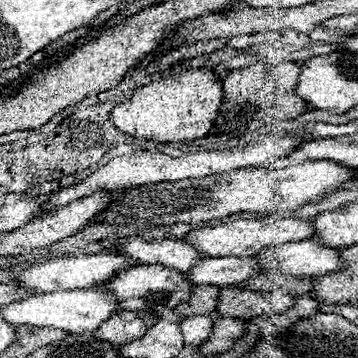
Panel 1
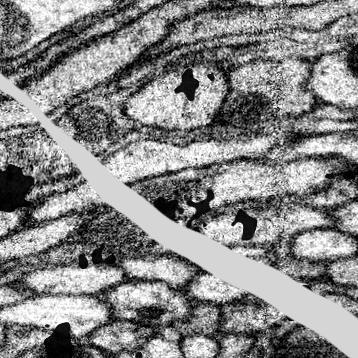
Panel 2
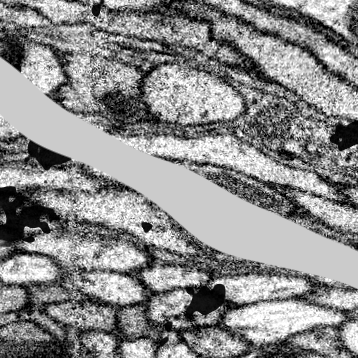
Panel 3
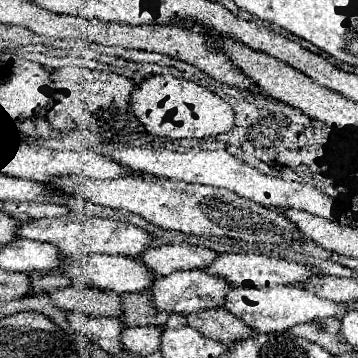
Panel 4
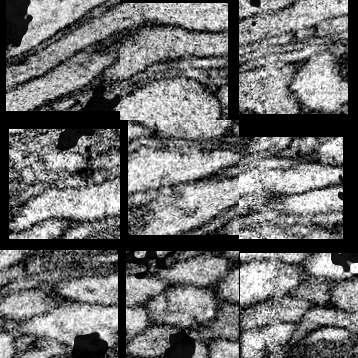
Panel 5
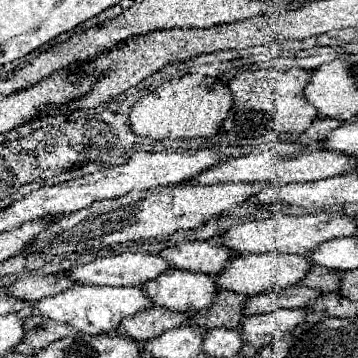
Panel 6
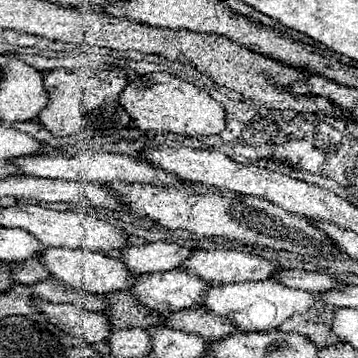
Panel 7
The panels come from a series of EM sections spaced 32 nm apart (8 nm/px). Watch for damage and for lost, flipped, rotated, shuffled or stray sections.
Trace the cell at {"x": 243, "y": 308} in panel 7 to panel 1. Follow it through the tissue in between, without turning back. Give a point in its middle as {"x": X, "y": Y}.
{"x": 77, "y": 311}

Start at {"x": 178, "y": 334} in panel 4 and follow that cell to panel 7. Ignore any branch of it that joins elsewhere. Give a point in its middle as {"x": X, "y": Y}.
{"x": 171, "y": 346}

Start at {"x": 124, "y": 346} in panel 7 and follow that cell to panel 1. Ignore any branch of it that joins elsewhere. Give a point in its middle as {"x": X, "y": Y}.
{"x": 195, "y": 330}

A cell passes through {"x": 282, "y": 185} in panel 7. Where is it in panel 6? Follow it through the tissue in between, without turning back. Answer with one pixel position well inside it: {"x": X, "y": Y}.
{"x": 143, "y": 171}

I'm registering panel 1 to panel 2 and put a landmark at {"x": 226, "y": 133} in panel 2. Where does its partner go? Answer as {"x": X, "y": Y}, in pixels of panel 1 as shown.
{"x": 223, "y": 144}

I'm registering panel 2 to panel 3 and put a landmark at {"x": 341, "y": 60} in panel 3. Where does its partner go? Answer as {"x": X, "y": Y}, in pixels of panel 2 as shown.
{"x": 29, "y": 70}

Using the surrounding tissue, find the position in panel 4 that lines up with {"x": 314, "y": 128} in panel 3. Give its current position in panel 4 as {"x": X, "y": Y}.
{"x": 310, "y": 135}

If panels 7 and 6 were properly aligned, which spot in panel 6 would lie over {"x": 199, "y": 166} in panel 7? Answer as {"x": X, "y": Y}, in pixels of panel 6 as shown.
{"x": 157, "y": 170}

